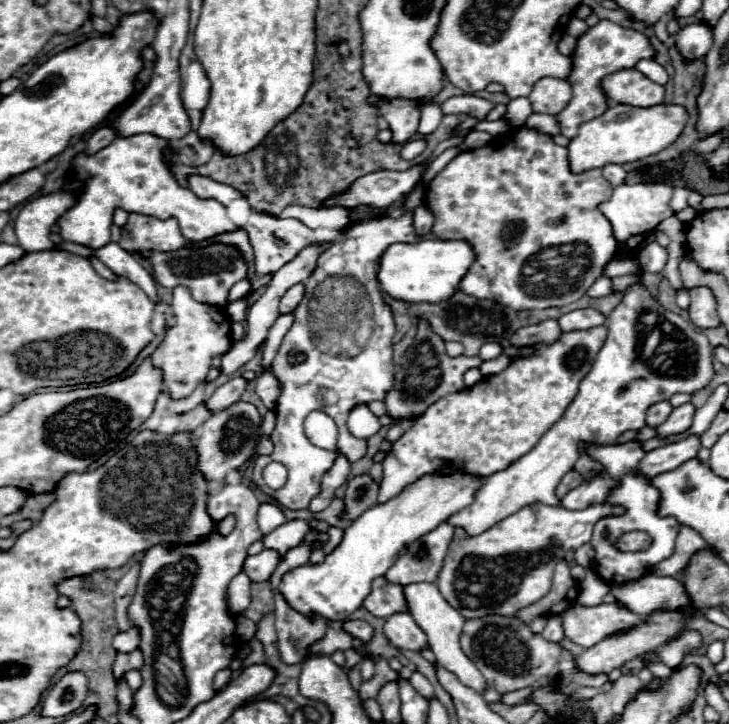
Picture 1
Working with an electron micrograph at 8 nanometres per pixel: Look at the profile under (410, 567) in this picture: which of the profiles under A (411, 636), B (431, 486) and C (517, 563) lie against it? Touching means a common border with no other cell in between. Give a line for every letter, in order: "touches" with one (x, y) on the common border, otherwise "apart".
A: apart
B: touches (411, 543)
C: touches (444, 560)

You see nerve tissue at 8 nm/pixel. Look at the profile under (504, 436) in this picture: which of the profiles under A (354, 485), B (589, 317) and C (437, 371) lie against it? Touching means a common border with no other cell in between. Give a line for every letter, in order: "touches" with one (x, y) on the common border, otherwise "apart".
A: touches (377, 493)
B: touches (584, 329)
C: touches (438, 400)

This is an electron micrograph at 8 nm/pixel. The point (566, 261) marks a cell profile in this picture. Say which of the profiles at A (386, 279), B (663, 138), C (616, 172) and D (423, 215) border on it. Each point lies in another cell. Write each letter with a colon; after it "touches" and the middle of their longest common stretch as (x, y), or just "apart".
A: touches (470, 247)
B: touches (572, 168)
C: touches (606, 178)
D: touches (433, 215)

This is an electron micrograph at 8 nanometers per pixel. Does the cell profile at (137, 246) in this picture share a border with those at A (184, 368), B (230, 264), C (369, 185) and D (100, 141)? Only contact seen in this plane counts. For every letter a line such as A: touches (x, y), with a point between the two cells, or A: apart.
A: apart
B: touches (166, 251)
C: apart
D: apart

